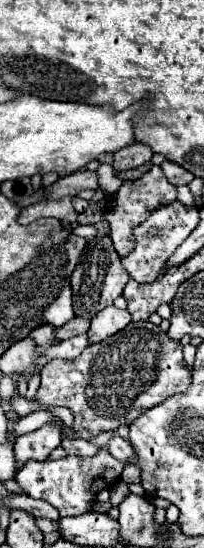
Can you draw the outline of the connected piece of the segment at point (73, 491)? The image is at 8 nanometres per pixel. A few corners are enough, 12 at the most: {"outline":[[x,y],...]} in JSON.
{"outline":[[107,450],[27,462],[17,484],[61,516],[91,510],[121,476]]}

